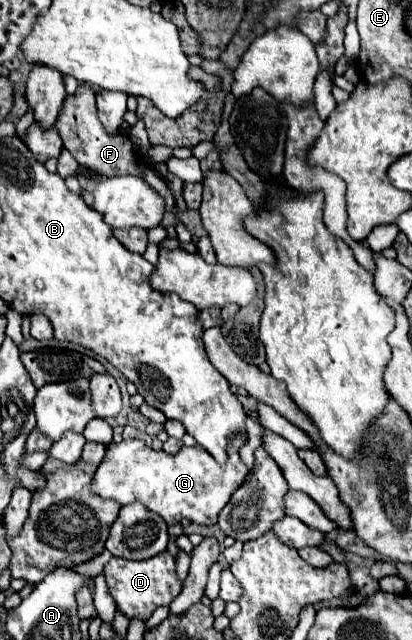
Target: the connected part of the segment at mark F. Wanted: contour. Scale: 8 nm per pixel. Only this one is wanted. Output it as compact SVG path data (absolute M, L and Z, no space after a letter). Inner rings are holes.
M81 84L75 92L75 96L65 98L63 110L55 122L63 146L75 156L75 160L87 168L93 170L99 176L121 176L121 174L131 174L137 178L143 178L143 170L149 166L143 156L135 152L135 146L127 134L109 134L103 124L97 118L97 106L95 106L95 92L91 86Z

